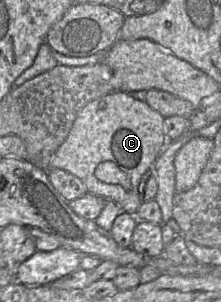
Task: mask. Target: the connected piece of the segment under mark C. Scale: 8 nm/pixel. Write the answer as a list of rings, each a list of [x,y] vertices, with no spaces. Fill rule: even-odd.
[[[113,91],[105,96],[87,103],[77,114],[65,141],[60,145],[49,161],[49,168],[65,170],[79,178],[89,193],[112,200],[124,212],[135,215],[142,201],[139,198],[138,185],[142,176],[154,166],[154,162],[162,153],[170,140],[164,132],[164,117],[153,110],[145,101],[133,98],[130,92]],[[111,161],[115,163],[129,178],[131,189],[126,190],[121,184],[110,184],[99,180],[95,170],[99,163]]]

